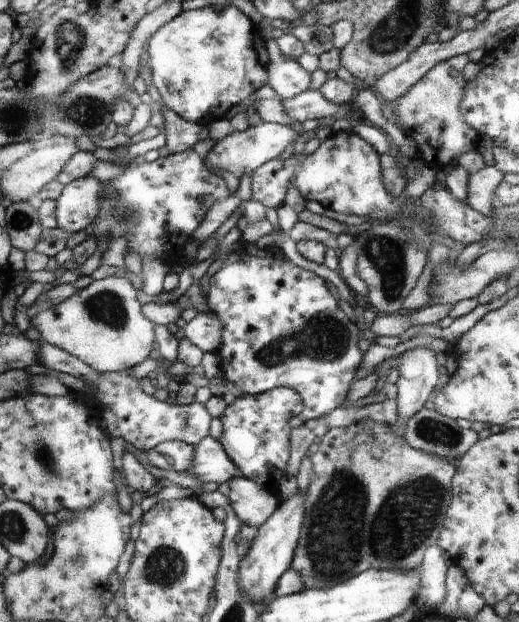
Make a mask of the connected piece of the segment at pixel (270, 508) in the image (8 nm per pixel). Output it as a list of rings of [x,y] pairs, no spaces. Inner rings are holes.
[[[233,477],[227,481],[227,485],[227,497],[242,525],[255,525],[259,528],[281,503],[277,495],[269,495],[245,477]]]

